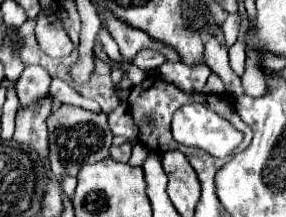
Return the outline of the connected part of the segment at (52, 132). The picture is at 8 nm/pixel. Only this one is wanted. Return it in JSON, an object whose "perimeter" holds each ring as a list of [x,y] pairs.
{"perimeter":[[[61,105],[57,111],[49,115],[47,127],[49,127],[49,149],[51,149],[49,161],[51,161],[51,171],[55,173],[57,179],[61,179],[63,173],[77,175],[85,163],[97,163],[109,157],[113,135],[107,125],[107,113],[103,111],[97,113],[75,105]]]}

